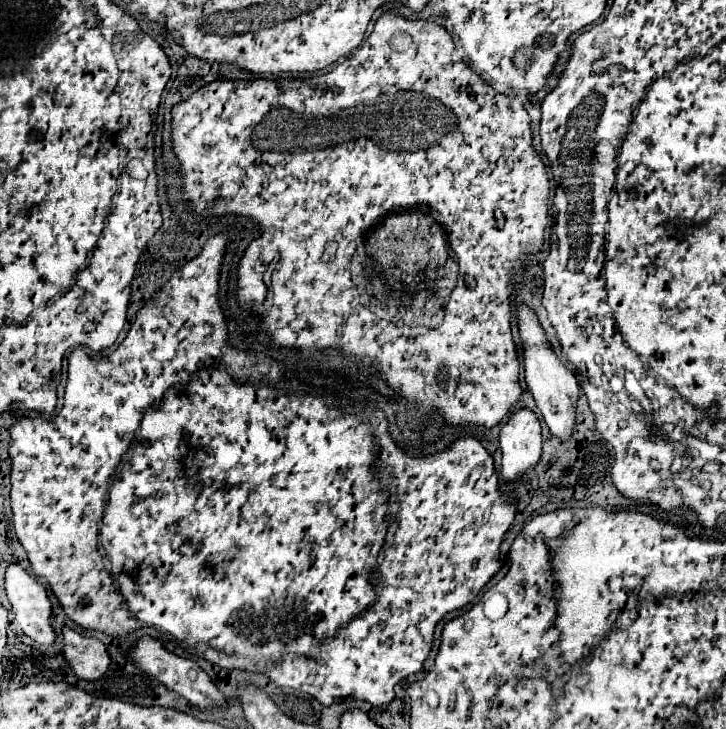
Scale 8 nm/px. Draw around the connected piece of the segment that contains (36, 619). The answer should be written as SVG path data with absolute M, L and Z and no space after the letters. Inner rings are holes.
M11 564L5 574L5 590L21 630L41 646L55 644L57 634L51 626L53 604L47 596L47 588L19 564Z

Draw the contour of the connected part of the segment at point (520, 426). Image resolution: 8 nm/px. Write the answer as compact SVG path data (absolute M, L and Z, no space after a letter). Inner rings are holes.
M521 408L499 432L503 452L503 478L515 480L531 470L541 458L541 424L533 410Z

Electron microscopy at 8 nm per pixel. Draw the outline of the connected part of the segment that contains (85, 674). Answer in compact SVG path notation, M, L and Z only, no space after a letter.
M63 628L63 642L65 660L71 664L79 678L99 680L107 672L111 658L107 654L107 646L101 640L85 636L71 628Z

